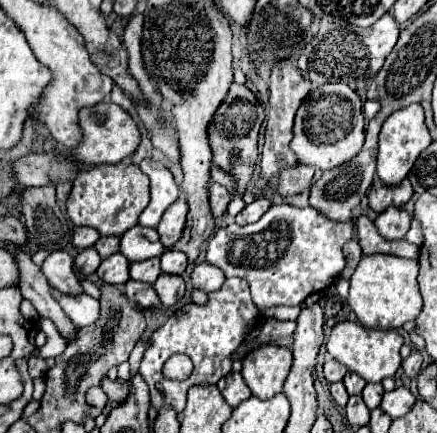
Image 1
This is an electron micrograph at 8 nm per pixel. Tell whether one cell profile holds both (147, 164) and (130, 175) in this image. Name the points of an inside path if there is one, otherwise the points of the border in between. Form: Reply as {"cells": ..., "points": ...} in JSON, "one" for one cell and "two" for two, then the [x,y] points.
{"cells":"two","points":[[139,165],[140,169],[148,176],[150,182],[150,202],[148,203],[146,209],[142,211],[142,214],[139,218],[139,224]]}

